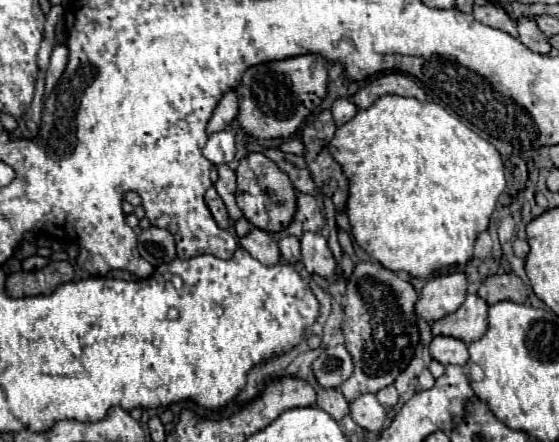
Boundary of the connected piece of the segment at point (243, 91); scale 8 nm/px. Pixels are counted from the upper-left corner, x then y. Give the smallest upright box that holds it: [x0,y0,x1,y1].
[236,54,332,140]

